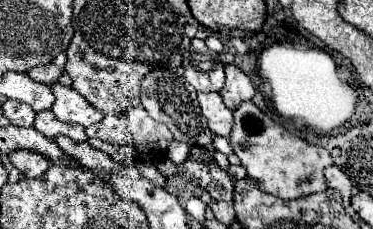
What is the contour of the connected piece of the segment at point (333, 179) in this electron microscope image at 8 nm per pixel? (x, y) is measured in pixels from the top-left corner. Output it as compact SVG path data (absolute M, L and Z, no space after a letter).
M331 165L331 167L325 169L325 177L327 177L327 185L333 187L333 189L337 189L337 191L341 193L343 207L345 207L349 213L353 213L353 209L351 209L351 205L349 205L351 191L353 191L353 183L349 181L349 177L347 177L339 167L335 167L335 165Z

